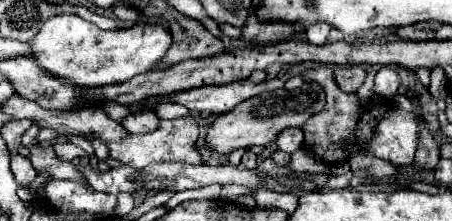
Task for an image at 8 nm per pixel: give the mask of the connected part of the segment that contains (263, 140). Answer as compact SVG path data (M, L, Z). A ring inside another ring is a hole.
M303 84L301 88L287 92L285 88L275 90L269 98L249 98L235 106L233 110L219 114L213 124L209 124L205 134L205 148L211 152L217 152L221 156L229 156L231 152L251 146L269 146L275 142L277 134L289 126L303 126L305 120L317 112L321 112L325 106L325 94L319 84Z

